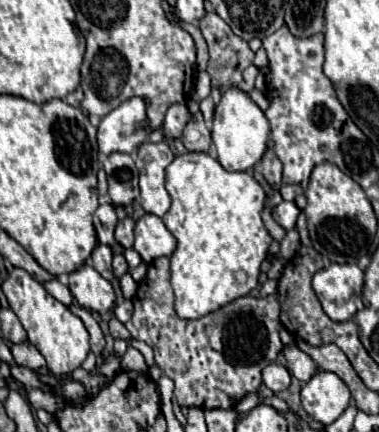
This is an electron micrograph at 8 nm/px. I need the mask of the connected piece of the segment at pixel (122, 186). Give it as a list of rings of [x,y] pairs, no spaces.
[[[111,153],[103,163],[109,181],[109,199],[113,205],[131,205],[139,199],[139,171],[127,153]]]

